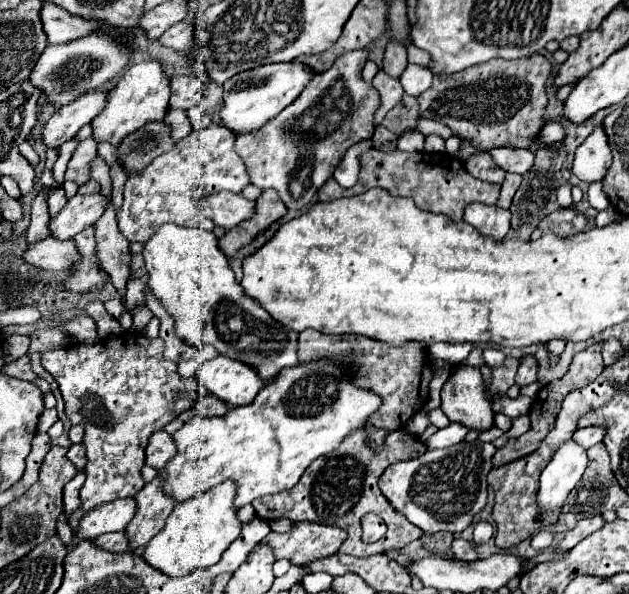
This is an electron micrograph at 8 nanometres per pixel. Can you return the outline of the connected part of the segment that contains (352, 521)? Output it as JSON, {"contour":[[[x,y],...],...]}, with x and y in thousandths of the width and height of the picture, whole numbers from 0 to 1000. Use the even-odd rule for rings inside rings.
{"contour":[[[579,722],[563,726],[563,732],[553,732],[528,763],[506,769],[483,793],[474,816],[464,820],[461,827],[410,837],[401,847],[407,870],[413,870],[426,880],[439,877],[445,870],[455,870],[461,877],[502,877],[502,880],[515,880],[515,884],[534,884],[534,887],[553,894],[553,907],[544,914],[537,931],[556,931],[566,938],[585,938],[595,931],[639,924],[652,911],[668,907],[671,894],[661,891],[655,880],[649,880],[642,874],[642,867],[626,860],[623,850],[617,847],[617,840],[607,833],[607,827],[601,823],[601,803],[607,800],[607,793],[614,786],[620,786],[620,779],[658,773],[658,769],[677,763],[677,749],[671,746],[671,739],[665,732],[633,722],[633,726],[620,729],[620,736],[614,739],[614,756],[607,763],[595,763],[579,746],[582,732],[585,732],[585,726],[579,726]],[[582,864],[604,867],[615,886],[610,904],[596,914],[579,914],[572,907],[572,901],[576,901],[572,874]]]}

